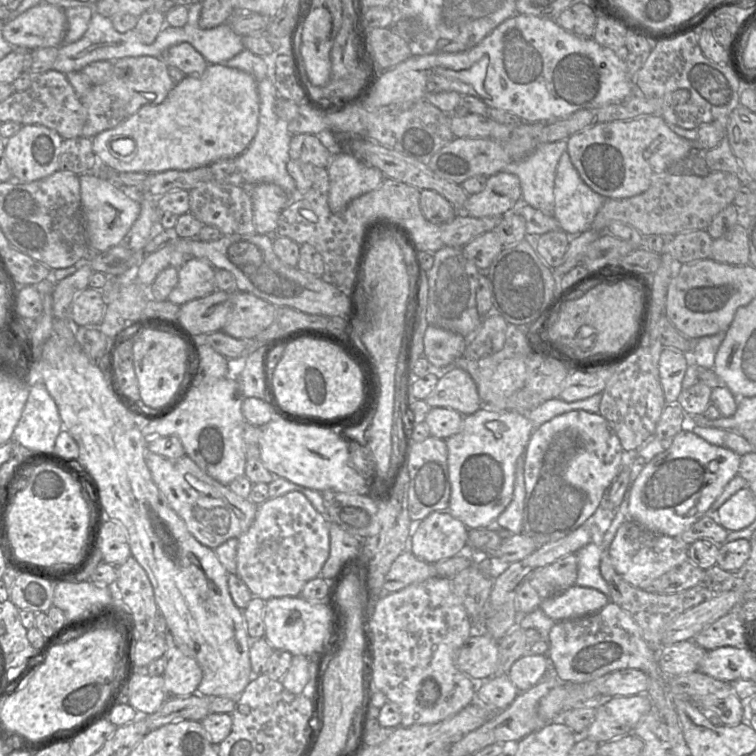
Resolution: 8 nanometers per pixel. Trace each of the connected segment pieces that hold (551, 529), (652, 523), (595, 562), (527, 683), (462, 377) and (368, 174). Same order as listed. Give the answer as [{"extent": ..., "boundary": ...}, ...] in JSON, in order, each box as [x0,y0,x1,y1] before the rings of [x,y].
[{"extent":[522,410,623,546],"boundary":[[[572,410],[555,416],[551,420],[543,423],[541,426],[535,429],[525,451],[524,480],[526,496],[523,508],[522,533],[532,538],[538,546],[542,546],[548,542],[565,537],[570,532],[581,526],[597,510],[601,504],[605,491],[610,487],[614,479],[617,477],[621,468],[622,454],[623,447],[620,443],[620,439],[618,438],[610,423],[603,416],[601,416],[600,413],[590,413],[584,410]]]},{"extent":[629,430,741,537],"boundary":[[[681,430],[671,446],[656,455],[635,479],[630,489],[629,518],[638,525],[671,537],[680,537],[702,518],[725,486],[738,475],[741,456],[713,445],[692,431]]]},{"extent":[575,542,610,597],"boundary":[[[590,542],[575,552],[578,561],[576,585],[595,588],[609,597],[610,589],[600,572],[602,550]]]},{"extent":[507,652,550,692],"boundary":[[[529,652],[515,661],[507,675],[519,692],[534,687],[548,673],[550,660],[546,655],[535,655]]]},{"extent":[424,367,482,416],"boundary":[[[449,367],[438,372],[438,382],[424,400],[431,408],[450,408],[467,416],[482,407],[476,383],[465,370]]]},{"extent":[327,151,386,213],"boundary":[[[349,151],[331,152],[327,166],[329,176],[328,205],[333,213],[342,211],[355,198],[377,189],[386,178],[373,166]]]}]

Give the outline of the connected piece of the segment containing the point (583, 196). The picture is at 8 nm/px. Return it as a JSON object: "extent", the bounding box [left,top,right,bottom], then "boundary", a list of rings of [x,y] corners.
{"extent":[554,151,606,235],"boundary":[[[568,151],[562,153],[554,181],[554,214],[561,230],[578,235],[591,229],[606,198],[593,191],[580,177]]]}

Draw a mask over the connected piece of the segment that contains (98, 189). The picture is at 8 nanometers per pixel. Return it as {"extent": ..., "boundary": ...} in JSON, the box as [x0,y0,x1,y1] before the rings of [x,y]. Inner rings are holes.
{"extent":[79,170,140,252],"boundary":[[[96,170],[81,174],[79,177],[88,246],[98,252],[104,252],[121,243],[140,214],[140,204]]]}

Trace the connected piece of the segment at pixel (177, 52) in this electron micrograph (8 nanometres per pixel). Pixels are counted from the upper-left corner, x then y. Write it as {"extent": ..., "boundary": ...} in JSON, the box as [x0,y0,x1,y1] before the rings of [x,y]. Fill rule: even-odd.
{"extent":[160,42,209,76],"boundary":[[[182,42],[167,48],[160,59],[168,66],[174,66],[186,76],[197,76],[204,72],[209,63],[190,43]]]}

